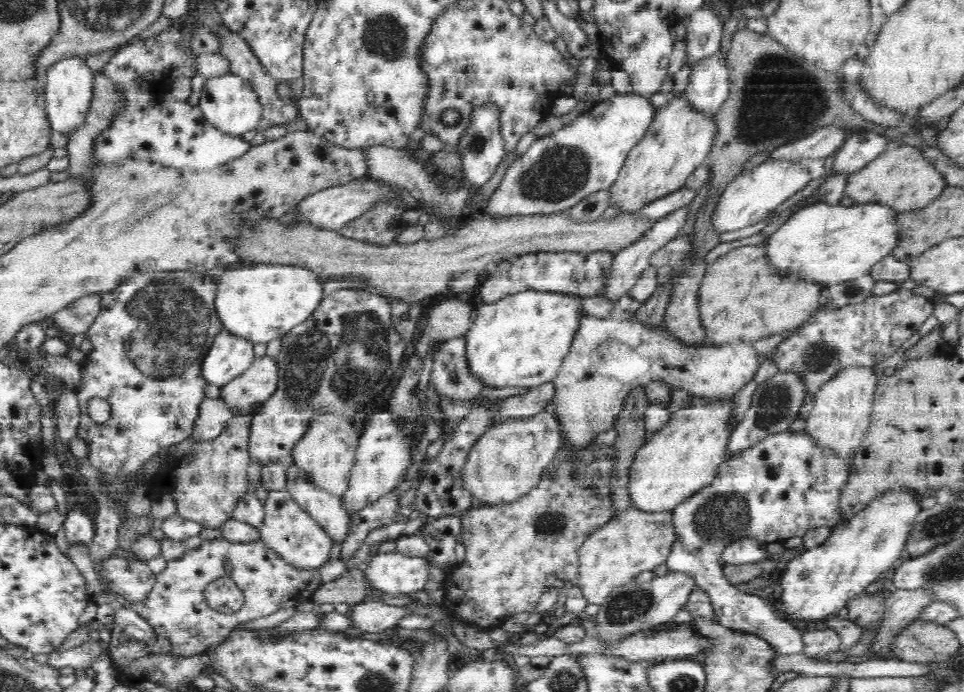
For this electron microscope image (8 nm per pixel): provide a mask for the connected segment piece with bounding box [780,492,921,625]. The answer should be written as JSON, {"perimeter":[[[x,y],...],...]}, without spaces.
{"perimeter":[[[892,492],[886,498],[876,500],[868,510],[858,514],[852,521],[846,521],[832,529],[831,538],[819,548],[807,549],[802,555],[792,559],[782,576],[780,594],[780,612],[784,620],[794,624],[823,624],[838,616],[840,610],[849,608],[850,602],[856,597],[864,595],[864,590],[879,580],[892,568],[895,568],[903,559],[906,534],[914,522],[914,517],[920,512],[918,502],[911,496]]]}

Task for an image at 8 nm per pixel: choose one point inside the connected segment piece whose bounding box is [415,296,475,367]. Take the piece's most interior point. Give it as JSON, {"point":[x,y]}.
{"point":[449,319]}

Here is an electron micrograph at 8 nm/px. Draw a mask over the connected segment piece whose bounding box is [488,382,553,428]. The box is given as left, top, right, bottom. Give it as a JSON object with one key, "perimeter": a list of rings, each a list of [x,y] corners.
{"perimeter":[[[553,383],[534,387],[522,395],[496,399],[491,404],[489,427],[502,424],[506,420],[530,418],[540,414],[551,403],[553,398]]]}

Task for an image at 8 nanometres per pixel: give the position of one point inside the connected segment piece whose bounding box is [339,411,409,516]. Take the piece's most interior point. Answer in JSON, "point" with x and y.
{"point":[381,457]}

